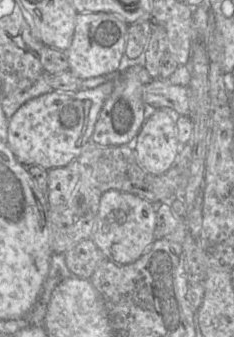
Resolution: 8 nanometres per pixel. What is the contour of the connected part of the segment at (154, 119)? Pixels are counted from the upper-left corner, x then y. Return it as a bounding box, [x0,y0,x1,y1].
[133,110,181,175]

